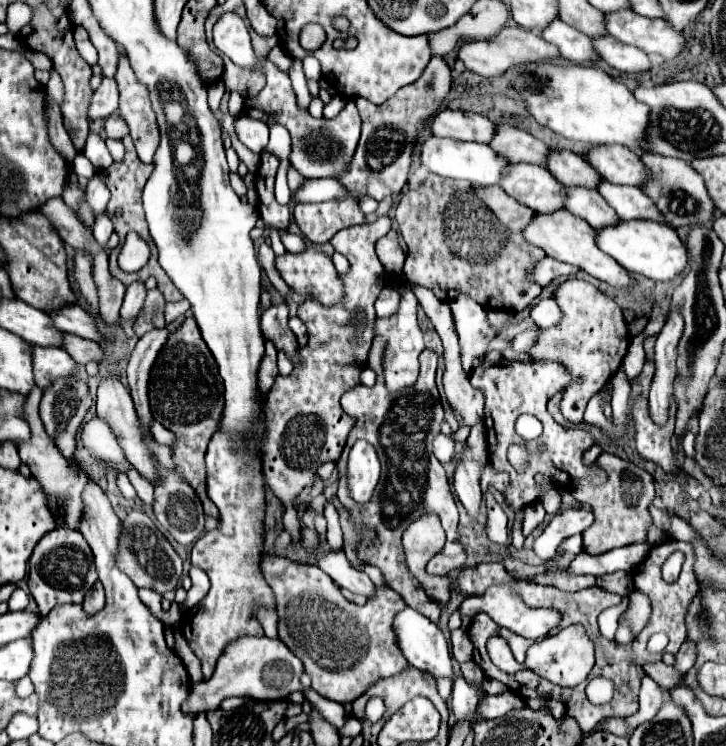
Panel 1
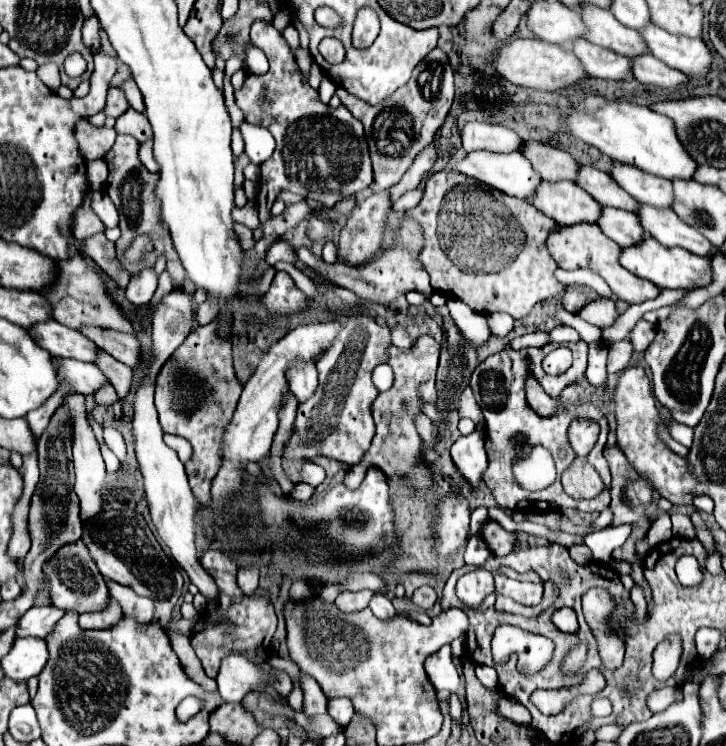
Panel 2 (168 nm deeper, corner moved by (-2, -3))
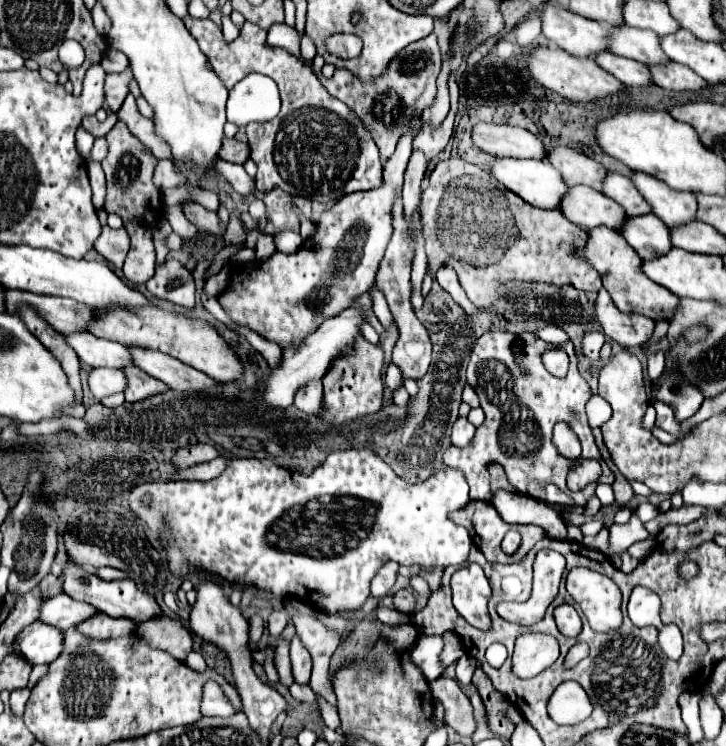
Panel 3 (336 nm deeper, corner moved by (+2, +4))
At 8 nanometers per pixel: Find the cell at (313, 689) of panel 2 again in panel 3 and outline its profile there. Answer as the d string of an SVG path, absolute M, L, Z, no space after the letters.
M298 637L290 643L290 659L292 659L292 673L296 683L310 683L310 671L312 671L312 659L306 647L300 643Z

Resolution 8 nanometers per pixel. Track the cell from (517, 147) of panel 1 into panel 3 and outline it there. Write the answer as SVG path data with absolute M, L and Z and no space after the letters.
M548 147L546 161L560 171L568 187L588 185L600 191L600 183L606 175L606 169L598 161L584 155L582 151L570 147Z

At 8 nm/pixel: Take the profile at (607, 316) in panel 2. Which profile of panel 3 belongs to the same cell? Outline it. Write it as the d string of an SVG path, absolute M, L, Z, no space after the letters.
M604 287L598 291L596 303L594 303L594 317L602 325L604 335L608 335L610 339L614 339L624 347L644 345L654 333L652 319L640 313L622 313L614 305L614 301L610 299L610 293L606 293Z

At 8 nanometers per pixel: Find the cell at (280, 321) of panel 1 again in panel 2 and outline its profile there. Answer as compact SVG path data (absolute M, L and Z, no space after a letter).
M296 362L288 372L288 380L290 380L292 394L296 396L298 404L302 404L316 392L316 386L318 386L316 366L304 364L304 362Z

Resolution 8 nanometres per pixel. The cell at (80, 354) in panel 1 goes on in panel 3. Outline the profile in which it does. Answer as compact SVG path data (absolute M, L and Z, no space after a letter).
M134 365L126 367L124 375L126 375L126 389L124 389L126 401L140 401L140 399L146 399L146 397L150 397L154 393L168 391L168 387L164 383L160 383L158 379L150 377L148 373L140 371Z

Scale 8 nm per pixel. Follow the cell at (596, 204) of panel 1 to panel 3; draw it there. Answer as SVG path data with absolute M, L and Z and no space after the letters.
M652 213L626 217L620 225L620 235L642 259L662 255L668 251L668 247L672 247L668 239L668 227Z

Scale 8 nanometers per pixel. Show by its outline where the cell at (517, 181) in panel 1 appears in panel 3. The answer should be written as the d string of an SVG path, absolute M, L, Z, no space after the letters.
M584 185L570 187L560 203L560 211L566 219L582 227L584 231L606 225L616 229L616 223L620 223L620 215L624 215L622 207L602 195L600 191Z

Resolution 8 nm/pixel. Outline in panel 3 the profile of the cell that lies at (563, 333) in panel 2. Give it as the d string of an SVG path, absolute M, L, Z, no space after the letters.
M590 331L590 333L584 333L582 337L582 351L588 359L592 361L598 361L600 359L600 347L604 345L604 335L600 331Z

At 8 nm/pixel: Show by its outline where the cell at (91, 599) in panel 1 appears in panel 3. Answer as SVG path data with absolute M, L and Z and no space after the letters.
M94 613L92 617L84 619L80 627L76 627L80 633L90 635L92 639L110 639L120 637L136 631L136 623L130 619L112 619L104 613Z

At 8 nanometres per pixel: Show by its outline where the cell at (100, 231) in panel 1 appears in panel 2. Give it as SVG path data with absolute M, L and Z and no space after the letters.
M92 190L92 204L90 206L98 214L98 218L106 224L106 228L118 226L118 212L104 190Z

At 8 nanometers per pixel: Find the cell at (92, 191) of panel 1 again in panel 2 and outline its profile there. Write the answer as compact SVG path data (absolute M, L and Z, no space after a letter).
M104 158L88 162L88 182L92 190L104 190L108 176L108 164Z

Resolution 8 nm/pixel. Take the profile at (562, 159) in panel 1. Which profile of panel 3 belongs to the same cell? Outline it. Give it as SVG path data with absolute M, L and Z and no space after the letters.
M608 173L602 181L602 193L616 203L620 203L626 211L626 215L646 215L650 213L648 203L638 195L636 187L632 187L632 181L618 173Z

